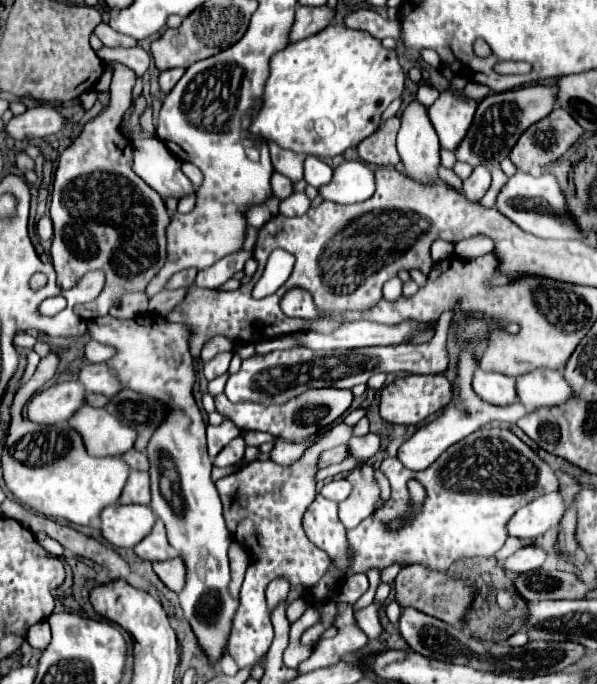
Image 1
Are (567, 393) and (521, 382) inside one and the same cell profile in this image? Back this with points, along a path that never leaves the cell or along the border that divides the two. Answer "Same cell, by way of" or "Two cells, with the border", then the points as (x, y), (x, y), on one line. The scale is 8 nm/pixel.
Same cell, by way of (544, 389)

